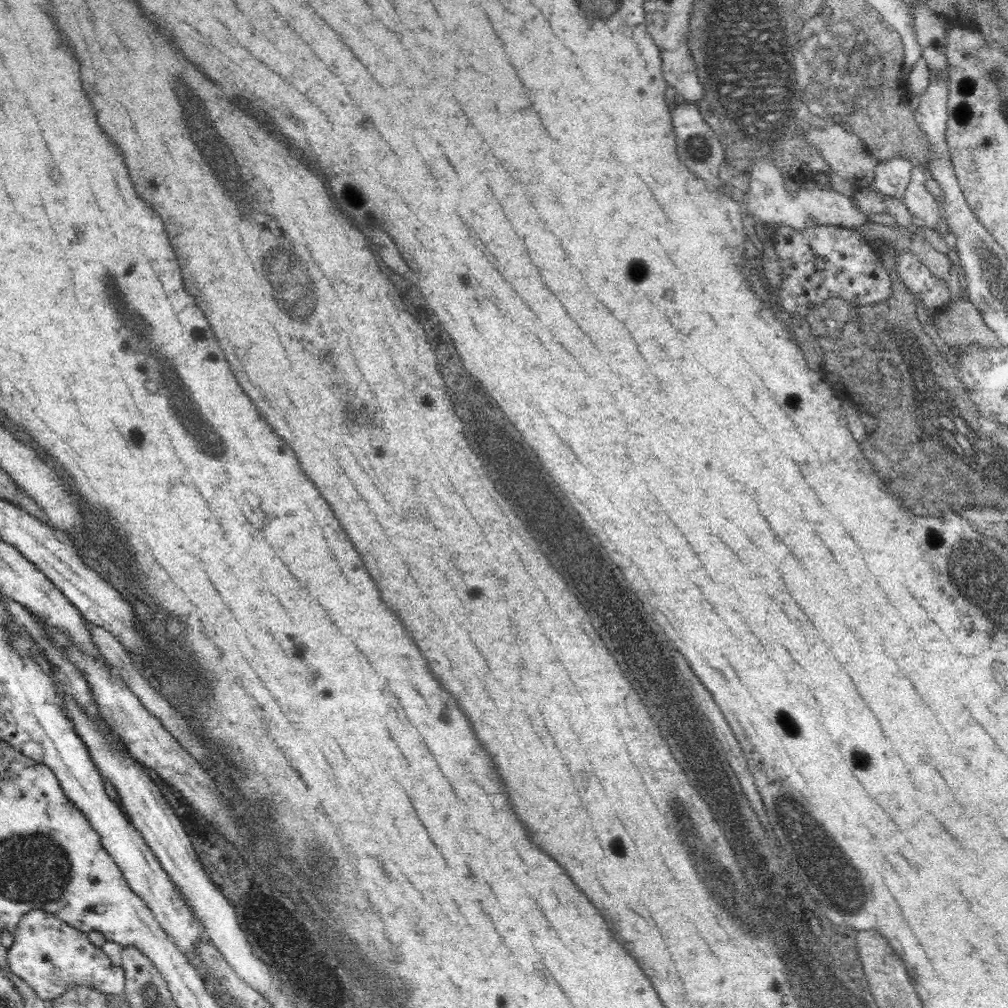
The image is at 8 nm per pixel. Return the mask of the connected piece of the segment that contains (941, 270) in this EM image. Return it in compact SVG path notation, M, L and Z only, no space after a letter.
M914 236L912 238L912 248L910 250L916 254L920 264L928 268L928 272L934 276L934 280L942 280L942 282L948 280L952 264L954 264L954 256L952 254L936 252L922 236Z

